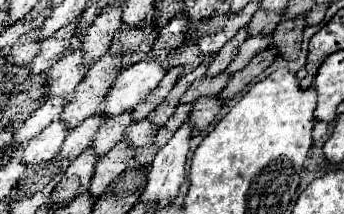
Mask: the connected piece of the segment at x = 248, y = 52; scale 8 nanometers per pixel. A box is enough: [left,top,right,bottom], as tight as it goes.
[228,36,272,74]

